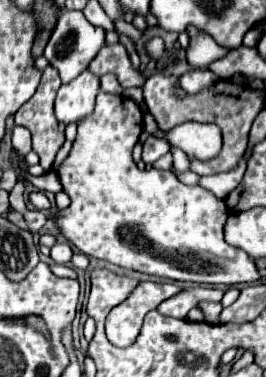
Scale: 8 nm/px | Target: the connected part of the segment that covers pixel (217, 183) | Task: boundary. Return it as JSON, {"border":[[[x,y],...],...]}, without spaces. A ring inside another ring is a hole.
{"border":[[[241,158],[237,168],[229,170],[229,172],[221,172],[221,174],[213,174],[213,176],[203,176],[199,180],[199,184],[203,188],[213,192],[217,198],[225,198],[231,190],[235,190],[239,186],[239,182],[243,180],[243,174],[245,174],[245,168],[247,168],[247,160]]]}

